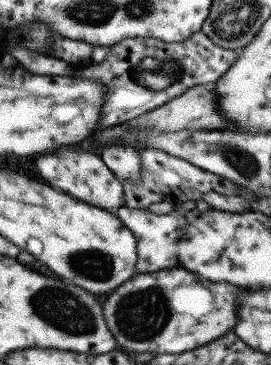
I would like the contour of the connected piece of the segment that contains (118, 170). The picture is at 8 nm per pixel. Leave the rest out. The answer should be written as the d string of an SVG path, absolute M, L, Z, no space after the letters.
M128 144L107 146L102 149L100 160L120 181L134 183L141 176L139 151Z

